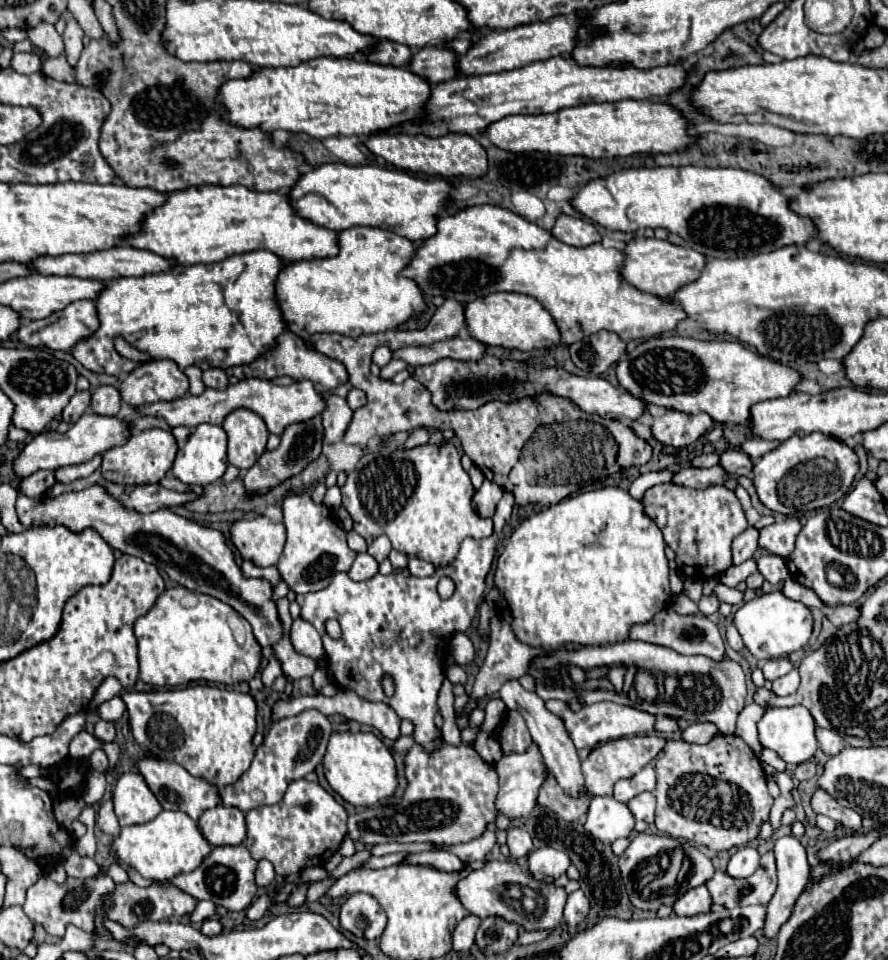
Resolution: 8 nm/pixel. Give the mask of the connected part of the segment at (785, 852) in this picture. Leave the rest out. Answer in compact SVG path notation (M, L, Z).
M793 835L775 841L775 859L779 885L767 907L767 923L763 927L767 937L775 937L779 927L789 919L795 899L803 893L809 881L807 853L801 841Z

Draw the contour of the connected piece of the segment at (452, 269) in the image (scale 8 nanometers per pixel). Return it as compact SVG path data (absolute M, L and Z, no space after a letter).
M481 205L481 207L469 207L465 211L459 211L457 215L451 215L451 217L441 217L437 223L437 235L427 239L423 247L417 249L415 259L411 261L411 267L407 267L407 271L403 273L411 275L411 279L415 279L419 287L423 287L423 293L427 295L427 299L443 295L445 299L457 299L461 303L467 303L497 291L513 291L513 293L531 295L539 299L539 303L543 303L547 311L551 311L551 317L555 319L561 331L563 345L573 345L579 339L599 331L611 331L627 343L631 339L663 335L665 331L673 331L677 329L679 323L689 319L683 307L675 303L673 299L651 295L629 285L623 279L623 263L625 263L623 249L615 249L615 247L607 249L601 243L581 247L581 249L571 247L555 239L549 231L541 229L539 225L523 219L521 215L509 209Z

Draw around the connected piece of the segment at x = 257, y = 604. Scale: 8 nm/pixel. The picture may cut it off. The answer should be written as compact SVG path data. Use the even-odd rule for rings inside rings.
M91 485L83 491L73 491L73 493L61 493L59 497L49 497L49 495L41 495L37 499L31 499L31 497L25 497L25 495L19 495L17 497L17 505L15 505L15 511L17 511L17 517L19 517L19 523L25 525L25 527L31 527L31 525L37 525L37 523L43 523L43 525L49 525L49 527L55 527L55 525L63 525L67 527L69 531L73 533L81 533L85 531L87 527L89 529L95 529L105 543L109 543L111 549L119 549L121 553L125 555L133 555L133 557L139 557L147 563L153 563L155 567L163 569L173 581L181 583L183 587L191 589L191 591L199 591L199 593L205 593L205 595L211 595L211 597L217 597L221 599L223 603L231 605L241 617L245 617L251 627L253 627L253 635L257 639L257 643L261 647L271 647L275 645L279 639L281 639L281 623L279 623L279 617L277 617L277 607L275 603L271 601L271 593L273 593L273 587L271 583L263 581L263 579L243 579L241 575L241 569L235 565L235 557L231 553L231 549L227 547L225 543L225 537L215 531L215 529L209 529L209 527L201 527L197 525L195 521L189 521L185 517L179 517L177 513L173 513L171 509L157 509L153 513L137 513L133 509L127 509L123 507L115 497L111 497L111 493L101 487L101 485Z

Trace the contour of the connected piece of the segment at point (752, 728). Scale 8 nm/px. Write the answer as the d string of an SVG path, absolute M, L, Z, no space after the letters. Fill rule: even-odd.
M745 709L739 713L737 717L737 731L735 735L739 735L749 747L755 747L755 745L761 745L759 739L757 739L757 721L759 719L745 719L749 717L749 711L745 713Z

